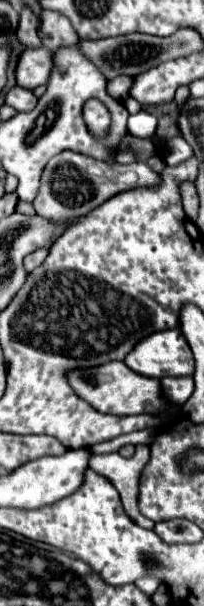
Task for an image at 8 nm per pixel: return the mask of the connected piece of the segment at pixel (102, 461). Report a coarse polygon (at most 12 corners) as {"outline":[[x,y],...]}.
{"outline":[[149,447],[133,457],[93,455],[91,469],[119,491],[125,513],[141,527],[155,523],[141,515],[137,489]]}

